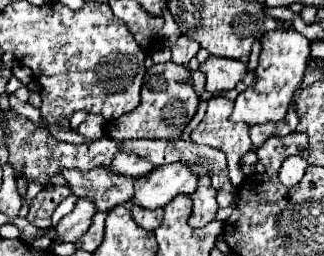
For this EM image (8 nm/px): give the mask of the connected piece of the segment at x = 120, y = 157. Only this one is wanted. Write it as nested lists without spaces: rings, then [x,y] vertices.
[[[118,153],[112,161],[110,167],[114,173],[120,175],[128,175],[128,177],[144,177],[148,171],[154,169],[152,163],[146,163],[144,159],[136,157],[136,155],[128,155],[128,153]]]

